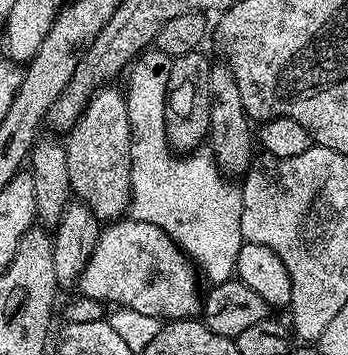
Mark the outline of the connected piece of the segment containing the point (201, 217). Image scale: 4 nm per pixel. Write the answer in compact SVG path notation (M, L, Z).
M146 50L133 61L127 72L129 88L127 87L125 101L129 111L129 129L133 132L131 194L127 212L132 219L159 226L159 230L167 233L181 247L181 251L199 269L200 275L204 279L205 276L209 279L210 285L222 284L224 280L234 279L239 250L243 243L241 189L236 183L233 185L229 181L232 179L223 171L222 165L218 163L212 151L198 150L188 154L178 154L170 148L165 129L165 96L172 65L173 57L156 50Z

